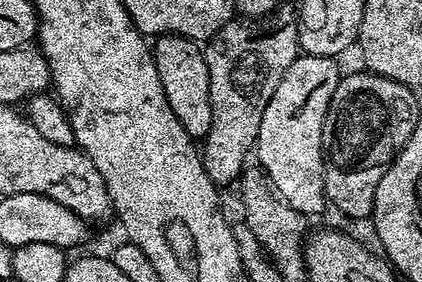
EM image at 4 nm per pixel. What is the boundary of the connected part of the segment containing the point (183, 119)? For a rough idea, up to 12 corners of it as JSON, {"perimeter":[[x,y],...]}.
{"perimeter":[[154,41],[162,91],[193,139],[210,131],[210,71],[201,46]]}

